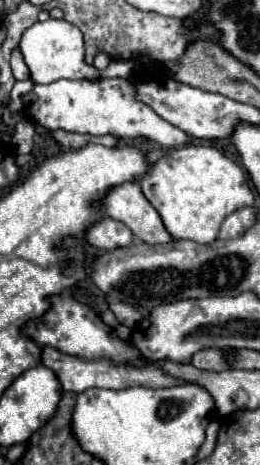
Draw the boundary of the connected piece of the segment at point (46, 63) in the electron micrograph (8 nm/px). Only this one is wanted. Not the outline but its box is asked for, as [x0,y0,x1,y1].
[19,19,161,83]

